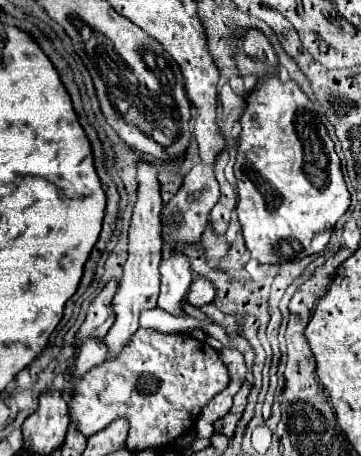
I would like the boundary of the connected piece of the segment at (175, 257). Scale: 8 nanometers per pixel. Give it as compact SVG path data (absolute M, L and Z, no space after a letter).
M167 251L161 265L161 295L159 295L159 307L169 311L171 315L187 315L183 309L183 299L189 291L189 285L193 281L189 259L183 253Z

